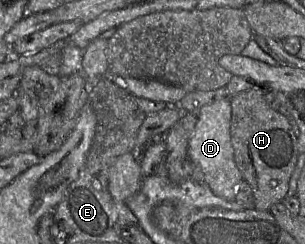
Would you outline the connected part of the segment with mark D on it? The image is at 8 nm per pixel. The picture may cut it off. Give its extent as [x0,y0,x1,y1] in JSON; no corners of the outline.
[187,97,243,200]

